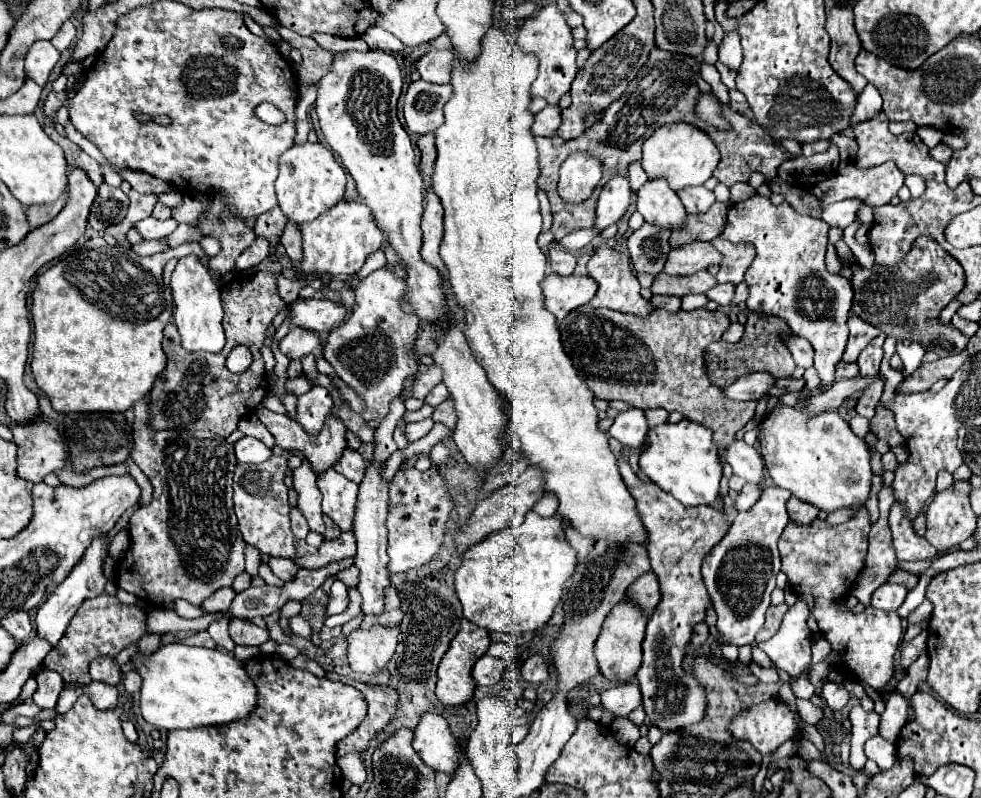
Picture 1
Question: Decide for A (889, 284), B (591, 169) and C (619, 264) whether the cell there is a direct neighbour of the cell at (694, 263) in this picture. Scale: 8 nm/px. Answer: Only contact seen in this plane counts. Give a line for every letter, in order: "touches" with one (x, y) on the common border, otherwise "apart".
A: apart
B: apart
C: apart

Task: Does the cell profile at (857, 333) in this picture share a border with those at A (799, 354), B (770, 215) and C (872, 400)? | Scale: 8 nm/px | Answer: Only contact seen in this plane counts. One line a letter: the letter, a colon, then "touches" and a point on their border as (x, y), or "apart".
A: apart
B: touches (847, 337)
C: apart

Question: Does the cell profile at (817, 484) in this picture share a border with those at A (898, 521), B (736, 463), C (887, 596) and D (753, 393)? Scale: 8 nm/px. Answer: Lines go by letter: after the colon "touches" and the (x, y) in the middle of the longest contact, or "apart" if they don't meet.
A: apart
B: touches (763, 464)
C: apart
D: apart

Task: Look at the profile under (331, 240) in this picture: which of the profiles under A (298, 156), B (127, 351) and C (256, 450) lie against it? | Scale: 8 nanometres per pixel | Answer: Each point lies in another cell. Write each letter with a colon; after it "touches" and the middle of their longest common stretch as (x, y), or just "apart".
A: touches (323, 213)
B: apart
C: apart

